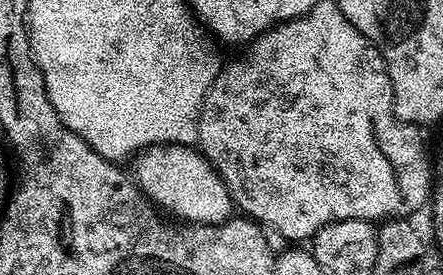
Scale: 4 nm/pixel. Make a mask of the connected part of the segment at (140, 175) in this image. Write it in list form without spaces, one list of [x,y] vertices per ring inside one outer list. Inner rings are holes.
[[[156,143],[134,156],[133,178],[147,198],[168,216],[189,223],[223,223],[232,218],[233,204],[225,181],[202,151],[181,143]]]

